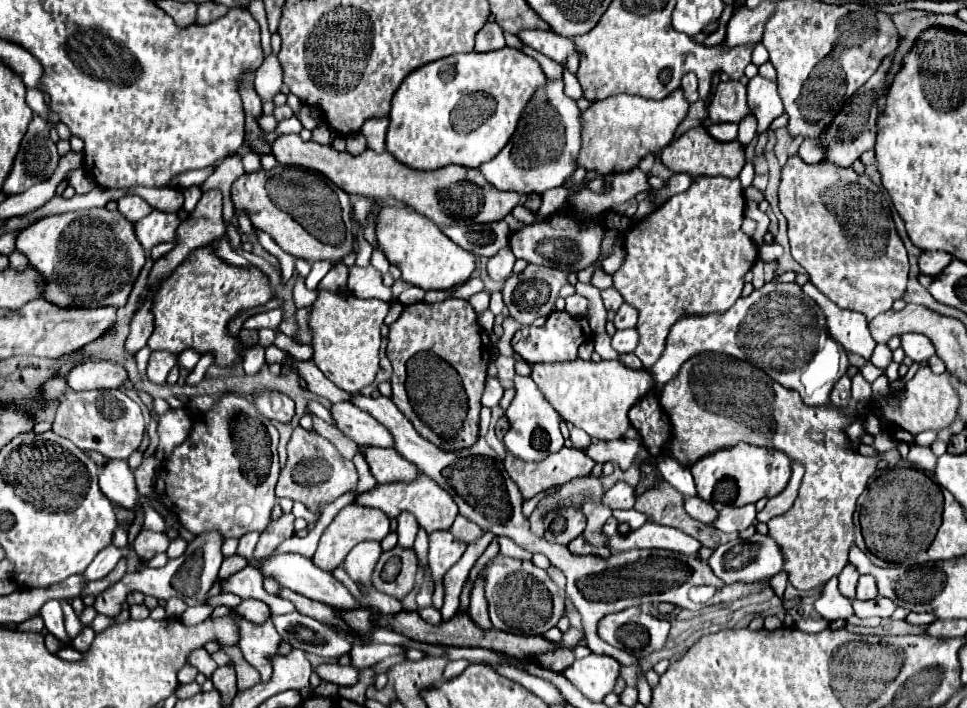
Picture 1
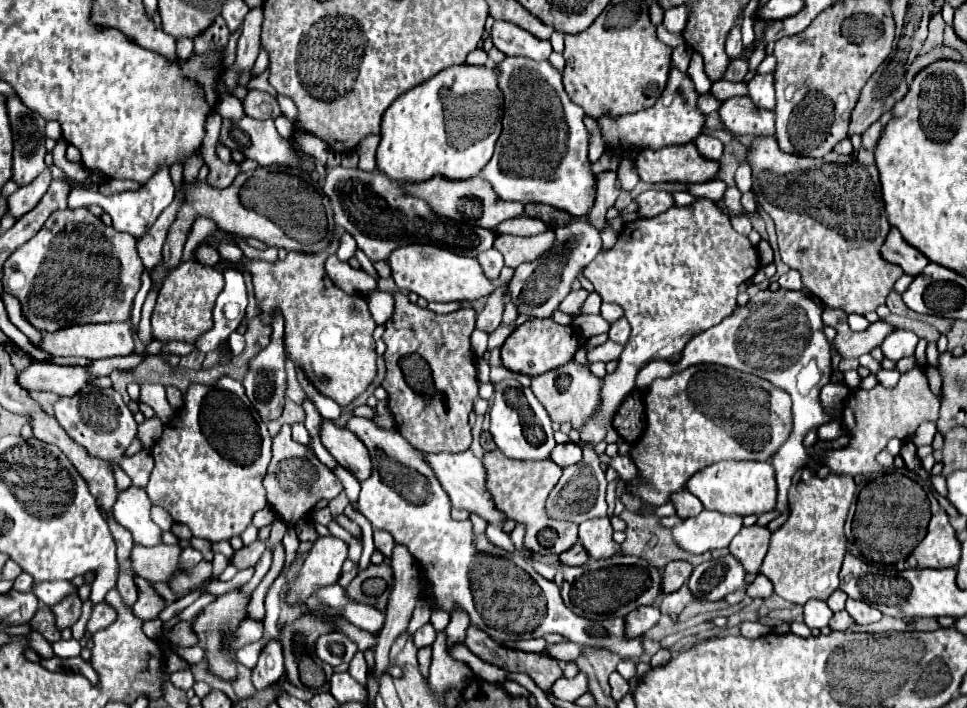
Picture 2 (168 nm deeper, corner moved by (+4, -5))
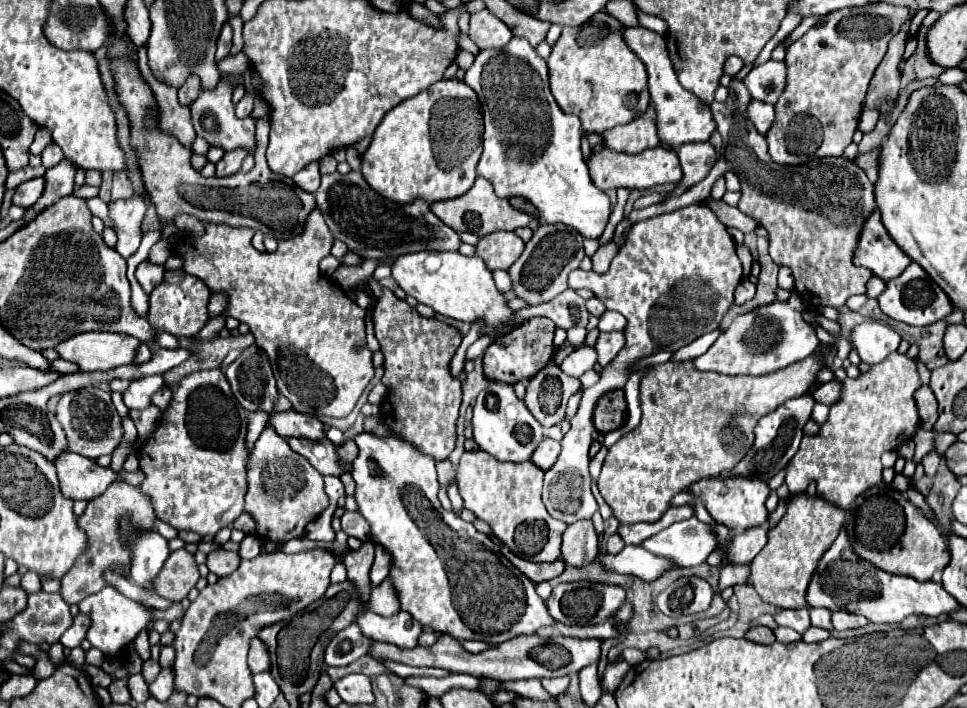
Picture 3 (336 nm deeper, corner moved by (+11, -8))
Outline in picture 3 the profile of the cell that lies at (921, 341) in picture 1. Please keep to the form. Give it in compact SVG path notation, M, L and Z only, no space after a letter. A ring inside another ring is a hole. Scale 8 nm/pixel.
M861 323L851 333L851 341L857 347L861 361L875 365L897 351L901 335L885 323Z

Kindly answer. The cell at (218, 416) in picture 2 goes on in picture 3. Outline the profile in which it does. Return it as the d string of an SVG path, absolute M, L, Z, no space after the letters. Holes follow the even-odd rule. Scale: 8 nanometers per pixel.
M221 369L197 371L179 381L161 423L139 451L139 465L145 473L139 489L153 499L153 511L159 519L167 521L175 529L193 531L201 537L217 535L223 527L233 527L233 521L243 513L243 499L247 495L247 419L247 411L237 403Z

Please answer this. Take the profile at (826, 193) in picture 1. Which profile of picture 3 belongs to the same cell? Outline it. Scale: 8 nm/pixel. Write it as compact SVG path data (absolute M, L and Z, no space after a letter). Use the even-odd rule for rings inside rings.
M731 81L729 89L731 89L731 93L729 93L729 99L725 103L717 103L717 101L711 103L711 113L713 113L713 119L717 123L717 131L723 137L721 157L713 165L713 171L701 183L697 183L695 187L689 187L687 191L683 191L675 199L669 199L661 205L651 205L647 209L632 210L628 215L629 220L633 224L637 221L643 221L647 217L655 217L659 213L669 213L669 211L693 205L693 203L703 203L703 199L709 195L713 183L721 175L725 175L727 171L733 171L741 181L739 209L745 215L759 221L767 229L771 259L777 265L789 267L793 271L795 293L803 299L803 303L807 307L829 305L829 307L839 309L847 303L849 297L865 295L867 293L867 281L873 275L865 267L857 267L853 263L853 255L855 255L855 247L859 243L859 235L863 231L863 223L877 209L869 177L865 175L865 171L859 165L855 165L855 161L849 161L843 157L825 157L825 159L809 161L805 165L795 165L795 167L783 167L779 163L773 163L771 155L767 153L765 137L761 133L757 133L757 129L751 125L751 121L747 121L747 115L745 115L745 107L751 101L749 91L745 89L745 85L741 81Z

